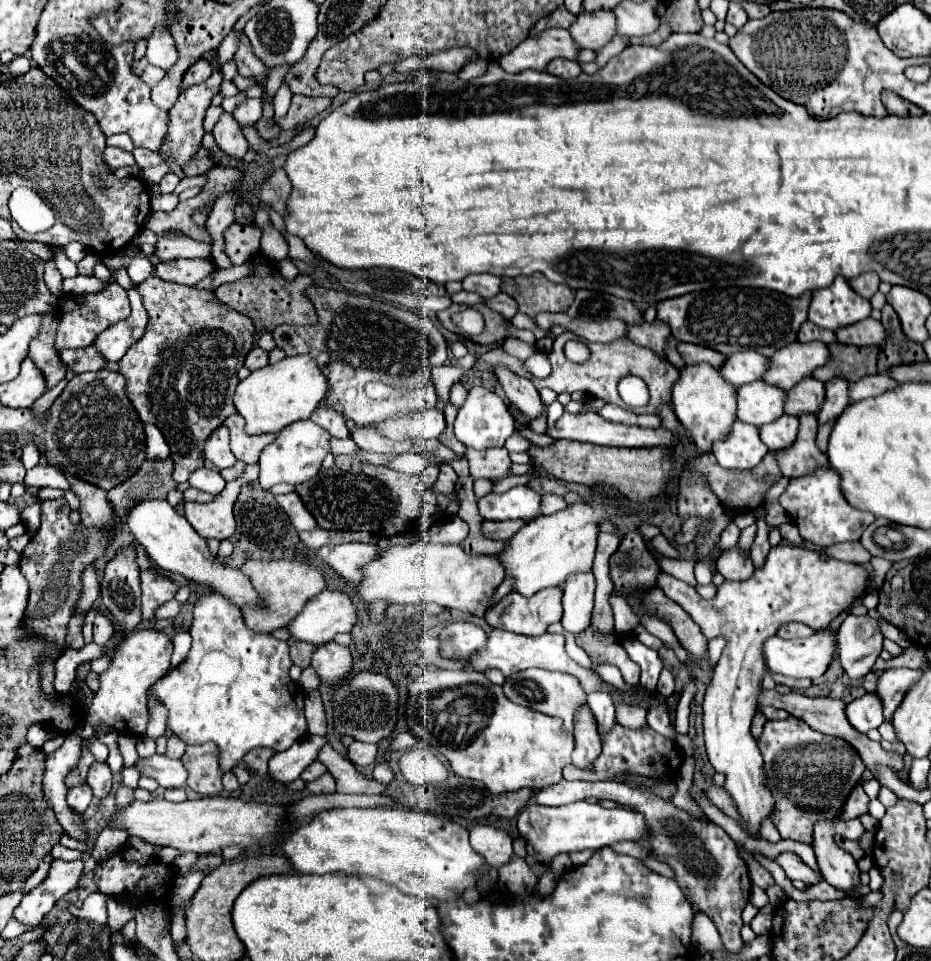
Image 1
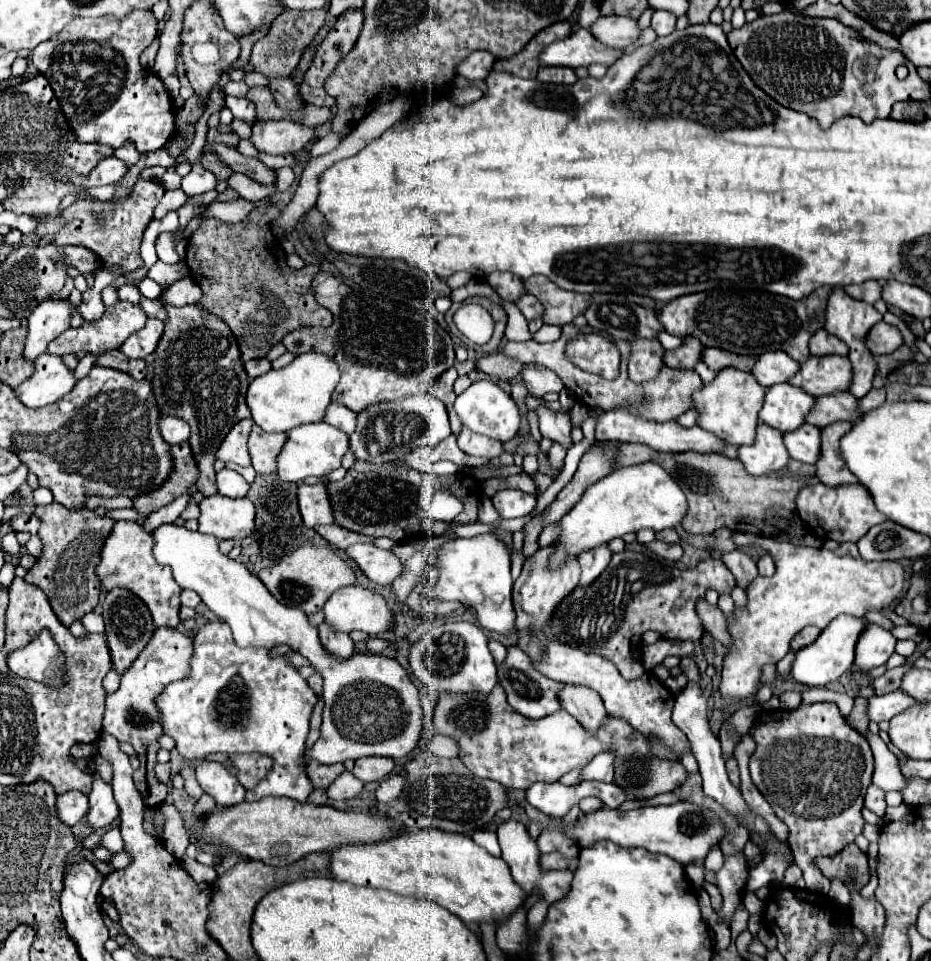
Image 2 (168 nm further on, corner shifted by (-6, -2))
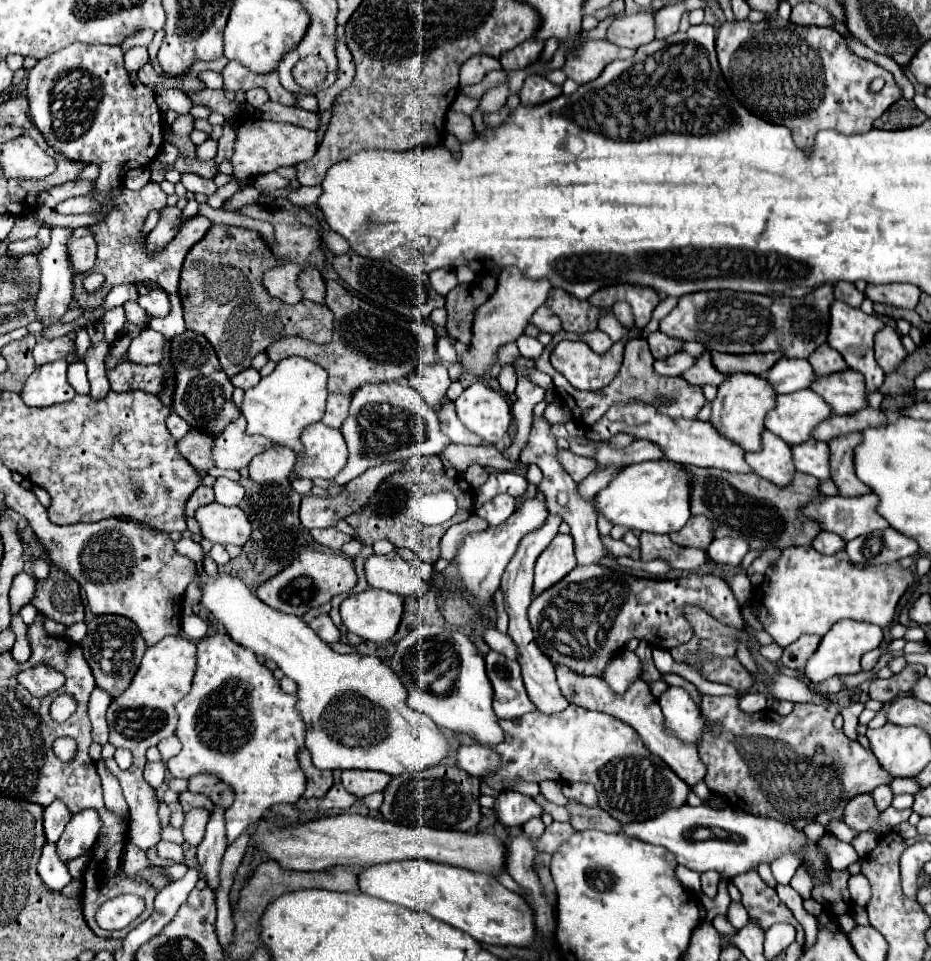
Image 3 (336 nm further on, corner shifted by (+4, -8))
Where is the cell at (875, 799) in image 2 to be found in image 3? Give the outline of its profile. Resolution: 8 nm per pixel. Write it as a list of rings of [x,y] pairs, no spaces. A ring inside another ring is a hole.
[[[878,786],[876,790],[872,790],[870,792],[870,796],[872,796],[872,800],[874,800],[874,806],[878,808],[878,812],[882,812],[882,810],[886,810],[888,806],[890,806],[890,802],[892,802],[892,792],[890,792],[890,786]]]

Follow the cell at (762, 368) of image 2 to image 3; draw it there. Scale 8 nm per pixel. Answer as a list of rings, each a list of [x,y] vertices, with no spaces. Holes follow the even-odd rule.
[[[780,358],[766,372],[766,380],[778,394],[788,394],[808,388],[810,382],[814,380],[814,370],[806,360]]]

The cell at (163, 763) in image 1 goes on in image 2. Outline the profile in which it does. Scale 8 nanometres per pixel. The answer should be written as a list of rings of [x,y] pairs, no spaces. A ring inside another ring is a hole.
[[[200,762],[196,768],[196,778],[204,792],[216,800],[218,808],[228,808],[244,800],[242,784],[218,762]]]

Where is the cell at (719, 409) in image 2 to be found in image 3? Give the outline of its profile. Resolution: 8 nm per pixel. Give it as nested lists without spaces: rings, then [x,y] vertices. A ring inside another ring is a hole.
[[[732,374],[718,386],[718,394],[712,400],[710,422],[724,438],[736,442],[742,450],[756,452],[760,450],[760,434],[764,432],[764,414],[774,406],[774,398],[776,392],[762,376]]]

